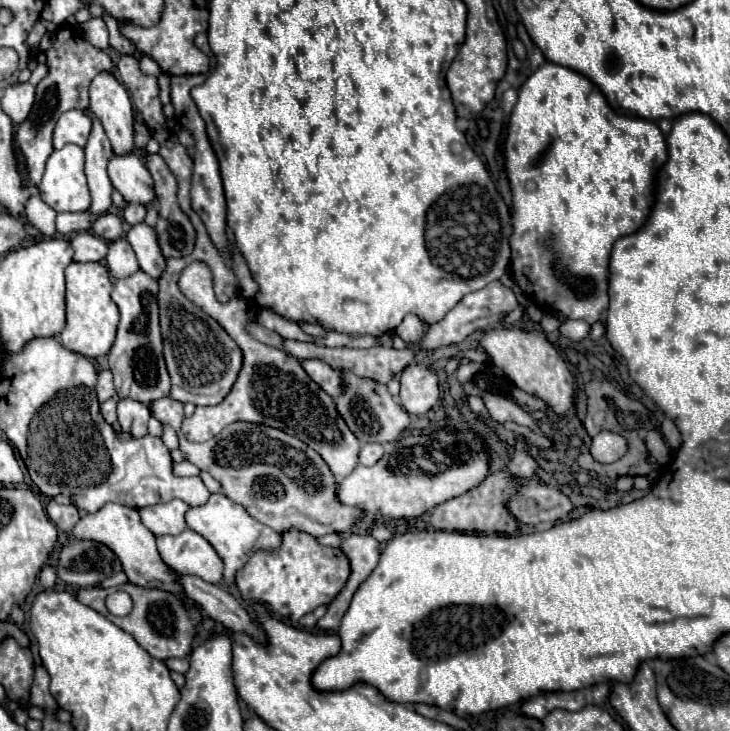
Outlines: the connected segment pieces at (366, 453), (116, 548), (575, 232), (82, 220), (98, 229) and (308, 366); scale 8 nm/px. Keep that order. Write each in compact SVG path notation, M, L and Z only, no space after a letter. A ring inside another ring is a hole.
M367 443L359 451L359 463L361 465L375 465L383 455L383 447L379 443Z
M105 503L95 513L87 513L79 519L79 523L73 529L75 539L89 539L107 545L123 563L123 571L127 579L139 587L153 587L153 589L165 589L171 593L183 593L175 573L163 563L163 559L157 553L155 547L155 535L141 523L139 511L119 505L119 503Z
M545 61L519 87L519 99L517 99L517 103L513 107L513 113L509 117L509 141L505 143L505 165L507 165L507 175L509 175L511 191L513 191L513 235L511 235L511 267L513 267L513 271L511 273L513 273L513 279L517 281L517 285L535 303L539 303L539 305L545 303L549 309L567 315L567 319L583 319L587 323L595 323L601 317L601 313L607 309L607 303L609 303L607 283L609 283L611 247L619 237L635 233L645 223L645 219L651 211L649 179L653 179L653 189L655 189L655 177L657 177L659 167L665 163L665 159L667 159L665 137L653 121L617 115L609 107L601 89L593 81L589 81L585 75L581 75L581 73L569 69L569 67ZM527 267L529 267L529 285L537 283L537 287L527 287Z
M57 213L55 225L61 235L71 235L75 231L85 231L91 227L87 213Z
M115 213L99 215L97 221L93 223L93 233L111 243L123 235L123 221Z
M303 359L301 367L305 369L305 373L331 397L337 397L343 387L341 387L341 373L335 371L333 367L329 367L325 361L321 359Z

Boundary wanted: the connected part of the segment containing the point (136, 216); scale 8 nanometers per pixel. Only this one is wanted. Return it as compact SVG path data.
M127 203L125 211L123 211L123 217L129 225L135 225L135 223L141 223L145 219L145 207L139 205L139 203Z

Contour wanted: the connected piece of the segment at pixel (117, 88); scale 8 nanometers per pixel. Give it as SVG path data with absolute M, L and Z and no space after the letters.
M99 73L89 89L95 117L103 123L103 129L113 145L115 153L127 153L133 149L133 103L129 91L113 73Z

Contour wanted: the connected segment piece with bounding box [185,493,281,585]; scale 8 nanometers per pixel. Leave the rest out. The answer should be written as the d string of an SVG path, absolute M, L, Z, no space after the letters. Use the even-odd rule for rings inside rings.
M215 493L209 497L209 501L205 505L193 507L185 515L185 519L187 519L189 529L203 535L213 545L217 555L221 557L221 561L225 565L223 579L227 585L235 583L235 573L249 561L249 555L253 555L253 551L259 551L259 549L279 551L279 547L281 547L281 533L277 533L271 527L253 519L241 505L229 501L223 493Z

